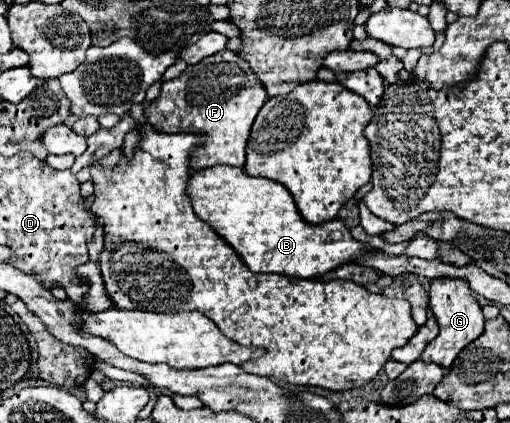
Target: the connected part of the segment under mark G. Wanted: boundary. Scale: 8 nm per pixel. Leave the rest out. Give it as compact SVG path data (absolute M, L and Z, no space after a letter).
M435 279L435 281L431 281L429 307L437 317L439 335L429 343L429 347L425 347L425 351L421 353L421 361L437 363L443 369L449 369L453 365L455 357L459 355L459 351L483 333L485 317L481 313L481 305L475 301L469 285L465 285L463 279Z

